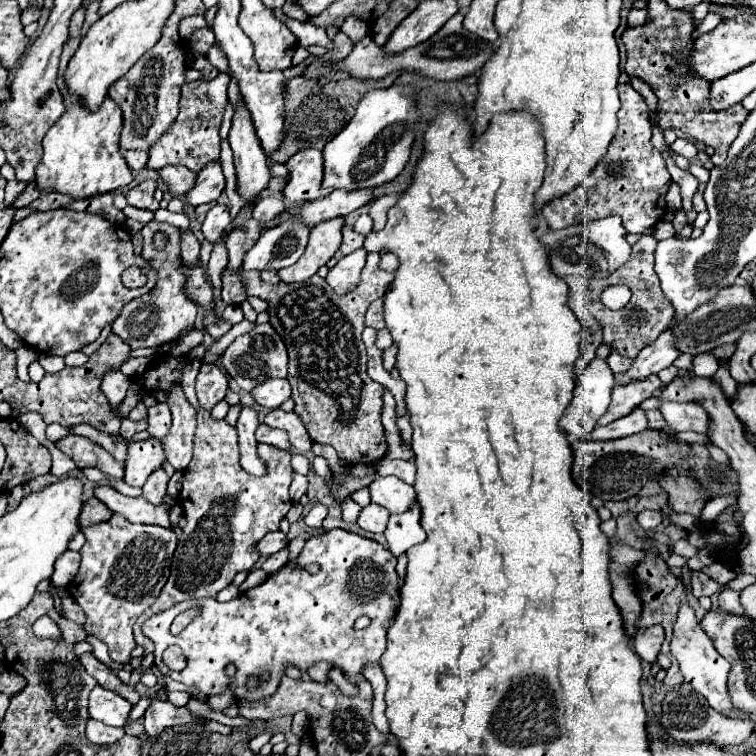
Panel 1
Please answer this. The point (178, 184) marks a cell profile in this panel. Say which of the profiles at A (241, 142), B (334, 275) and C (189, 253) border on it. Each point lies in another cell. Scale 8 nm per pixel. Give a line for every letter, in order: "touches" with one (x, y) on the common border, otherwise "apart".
A: apart
B: apart
C: apart

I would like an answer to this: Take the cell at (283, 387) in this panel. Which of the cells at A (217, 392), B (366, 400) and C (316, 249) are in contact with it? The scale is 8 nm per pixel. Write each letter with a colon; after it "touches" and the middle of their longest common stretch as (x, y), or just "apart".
A: apart
B: touches (290, 386)
C: apart

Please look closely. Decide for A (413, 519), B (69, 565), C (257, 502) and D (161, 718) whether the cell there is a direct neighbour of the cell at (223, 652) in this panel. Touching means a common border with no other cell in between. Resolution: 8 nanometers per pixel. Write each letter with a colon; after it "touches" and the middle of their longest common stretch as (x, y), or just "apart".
A: touches (391, 553)
B: apart
C: touches (165, 610)
D: apart

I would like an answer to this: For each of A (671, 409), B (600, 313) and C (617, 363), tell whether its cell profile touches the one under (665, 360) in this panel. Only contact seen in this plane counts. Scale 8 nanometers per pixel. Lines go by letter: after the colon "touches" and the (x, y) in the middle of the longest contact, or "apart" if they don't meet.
A: apart
B: touches (652, 342)
C: touches (627, 368)

